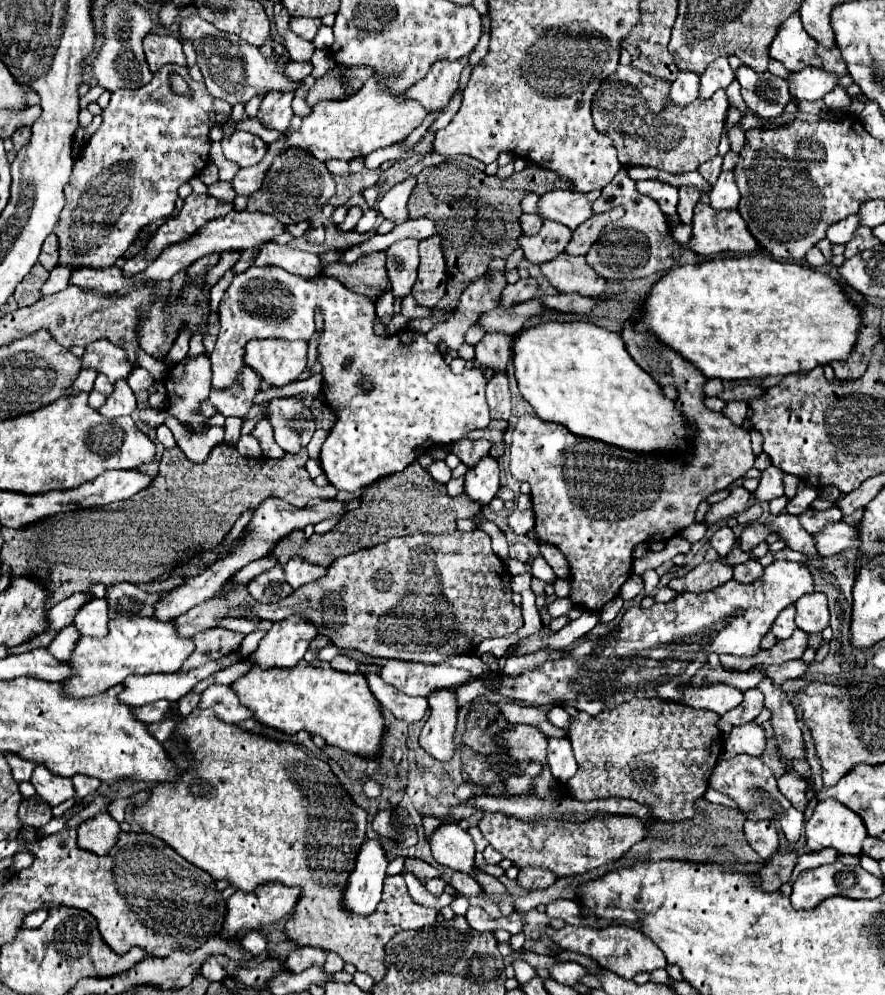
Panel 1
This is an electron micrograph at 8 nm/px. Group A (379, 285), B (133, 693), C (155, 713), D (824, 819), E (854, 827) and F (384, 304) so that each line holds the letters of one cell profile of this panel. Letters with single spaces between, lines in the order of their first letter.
A
B
C
D E
F

